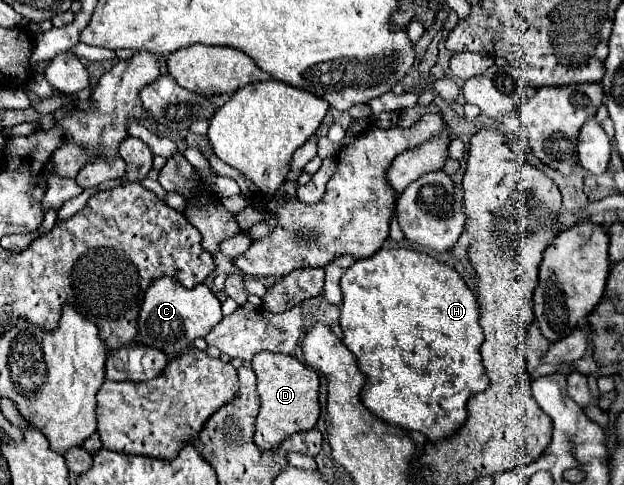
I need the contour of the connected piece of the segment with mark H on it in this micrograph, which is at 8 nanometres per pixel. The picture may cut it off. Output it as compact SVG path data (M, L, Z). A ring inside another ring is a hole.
M381 248L371 258L355 260L355 264L345 270L345 274L341 278L341 288L343 288L343 306L341 306L343 344L355 354L359 370L367 378L367 382L361 390L363 406L367 406L371 414L375 414L379 420L383 420L387 424L399 426L403 430L419 430L419 432L427 434L431 440L443 440L447 436L453 436L467 418L465 404L467 404L469 396L473 396L489 386L489 378L481 364L481 352L479 352L479 348L483 344L483 330L479 326L479 306L477 306L475 294L467 288L463 278L453 268L437 262L429 254L423 254L423 252L417 252L411 248Z

